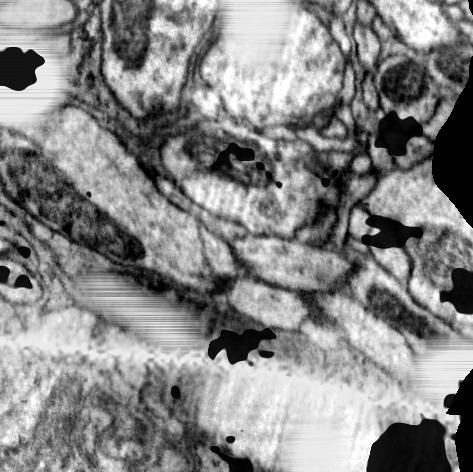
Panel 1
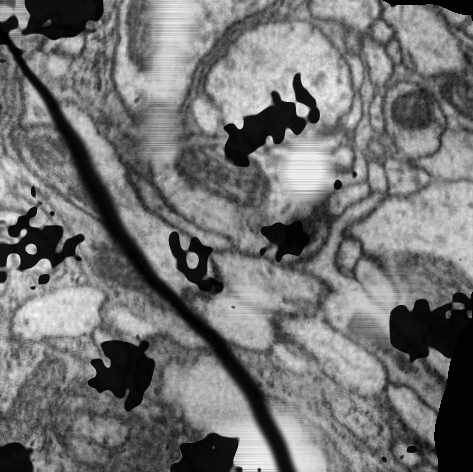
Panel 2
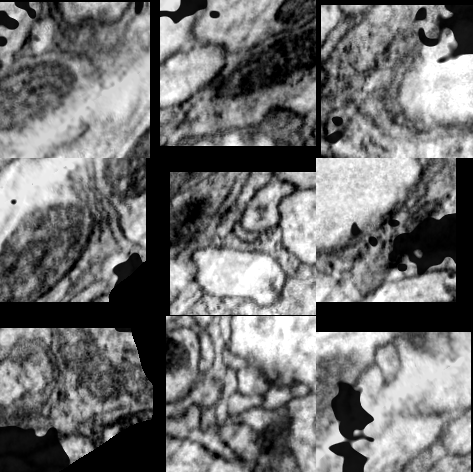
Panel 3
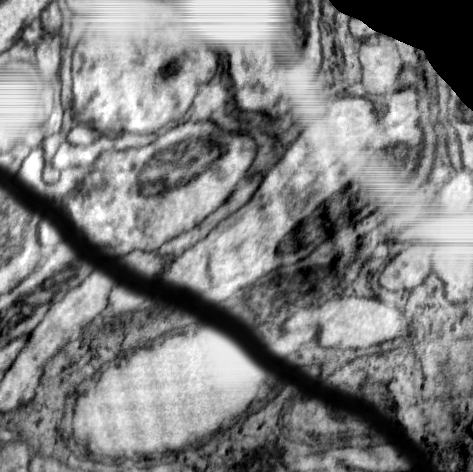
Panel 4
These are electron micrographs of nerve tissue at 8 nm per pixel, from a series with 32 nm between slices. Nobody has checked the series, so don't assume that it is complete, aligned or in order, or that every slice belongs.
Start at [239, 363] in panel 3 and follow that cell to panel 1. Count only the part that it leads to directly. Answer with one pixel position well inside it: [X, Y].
[347, 95]

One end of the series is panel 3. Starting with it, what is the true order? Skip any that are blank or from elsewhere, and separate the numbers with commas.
3, 2, 1, 4

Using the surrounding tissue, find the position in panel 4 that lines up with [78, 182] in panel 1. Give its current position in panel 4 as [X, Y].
[347, 168]

